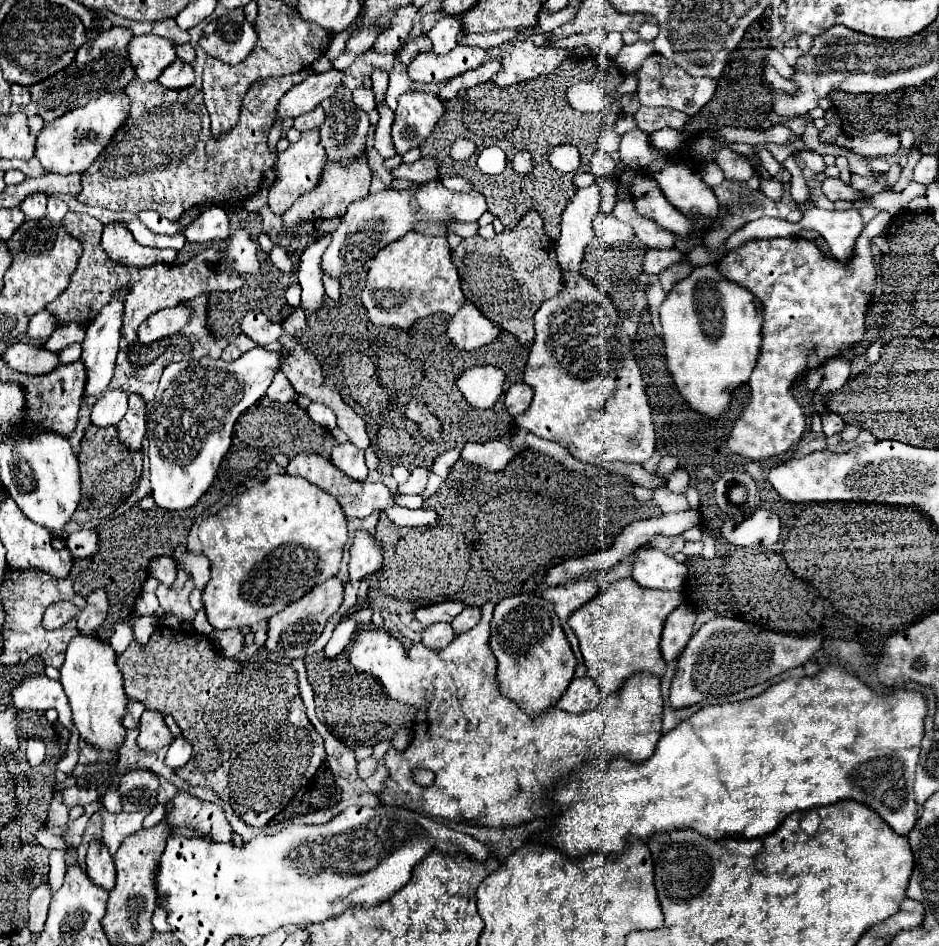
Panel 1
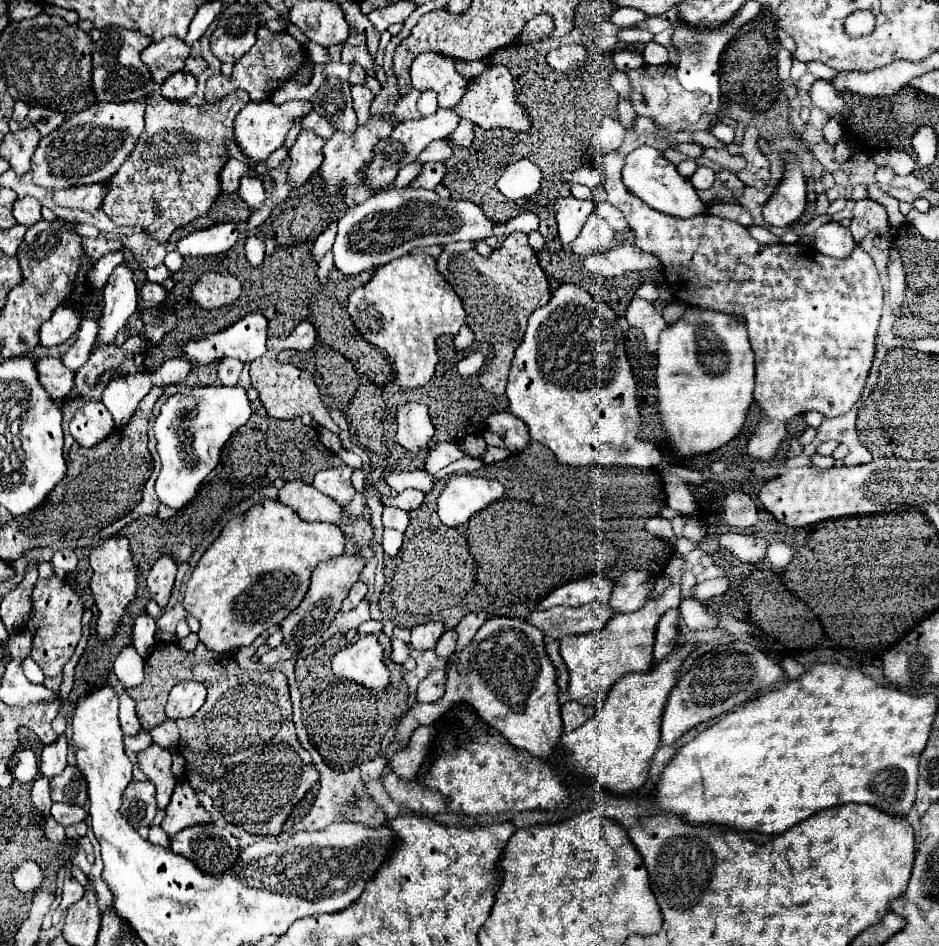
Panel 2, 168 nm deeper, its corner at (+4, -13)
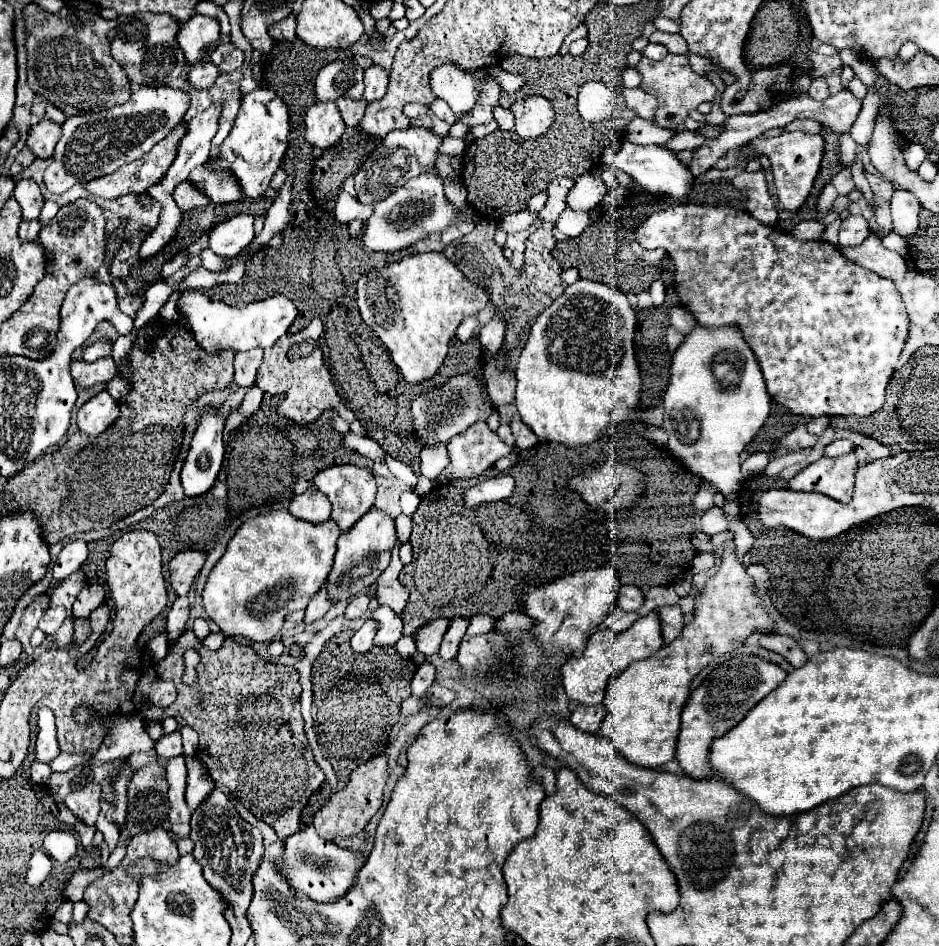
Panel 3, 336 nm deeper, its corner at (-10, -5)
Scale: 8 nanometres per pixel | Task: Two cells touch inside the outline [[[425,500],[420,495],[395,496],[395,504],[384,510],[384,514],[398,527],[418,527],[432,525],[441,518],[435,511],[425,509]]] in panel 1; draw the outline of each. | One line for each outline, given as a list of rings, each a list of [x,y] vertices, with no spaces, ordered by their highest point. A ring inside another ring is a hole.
[[[397,494],[395,496],[395,505],[399,507],[407,507],[407,509],[420,509],[423,508],[425,500],[420,495],[401,495]]]
[[[392,505],[390,508],[384,510],[384,514],[390,518],[392,523],[397,524],[398,527],[418,527],[432,525],[441,518],[435,511],[430,509],[407,509],[407,507],[399,507]]]

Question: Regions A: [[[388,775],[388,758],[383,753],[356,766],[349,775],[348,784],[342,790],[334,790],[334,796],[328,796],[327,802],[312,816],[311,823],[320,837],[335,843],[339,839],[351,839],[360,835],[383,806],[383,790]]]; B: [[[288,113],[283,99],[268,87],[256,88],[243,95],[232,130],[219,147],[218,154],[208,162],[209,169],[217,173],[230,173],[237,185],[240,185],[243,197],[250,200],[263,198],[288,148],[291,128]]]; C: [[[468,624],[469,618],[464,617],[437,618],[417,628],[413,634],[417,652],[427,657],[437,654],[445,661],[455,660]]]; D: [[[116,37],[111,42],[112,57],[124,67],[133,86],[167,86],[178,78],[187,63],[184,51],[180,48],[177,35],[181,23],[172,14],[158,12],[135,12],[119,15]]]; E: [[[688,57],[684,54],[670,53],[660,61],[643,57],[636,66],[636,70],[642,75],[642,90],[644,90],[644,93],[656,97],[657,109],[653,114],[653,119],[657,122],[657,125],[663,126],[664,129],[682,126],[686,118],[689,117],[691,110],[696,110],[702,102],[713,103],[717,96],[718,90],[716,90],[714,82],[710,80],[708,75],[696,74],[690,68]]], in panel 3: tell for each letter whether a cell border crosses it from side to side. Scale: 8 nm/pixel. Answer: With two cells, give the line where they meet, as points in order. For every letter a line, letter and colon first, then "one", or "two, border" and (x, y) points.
A: one
B: one
C: two, border (449, 619), (443, 636), (437, 653)
D: one
E: one

